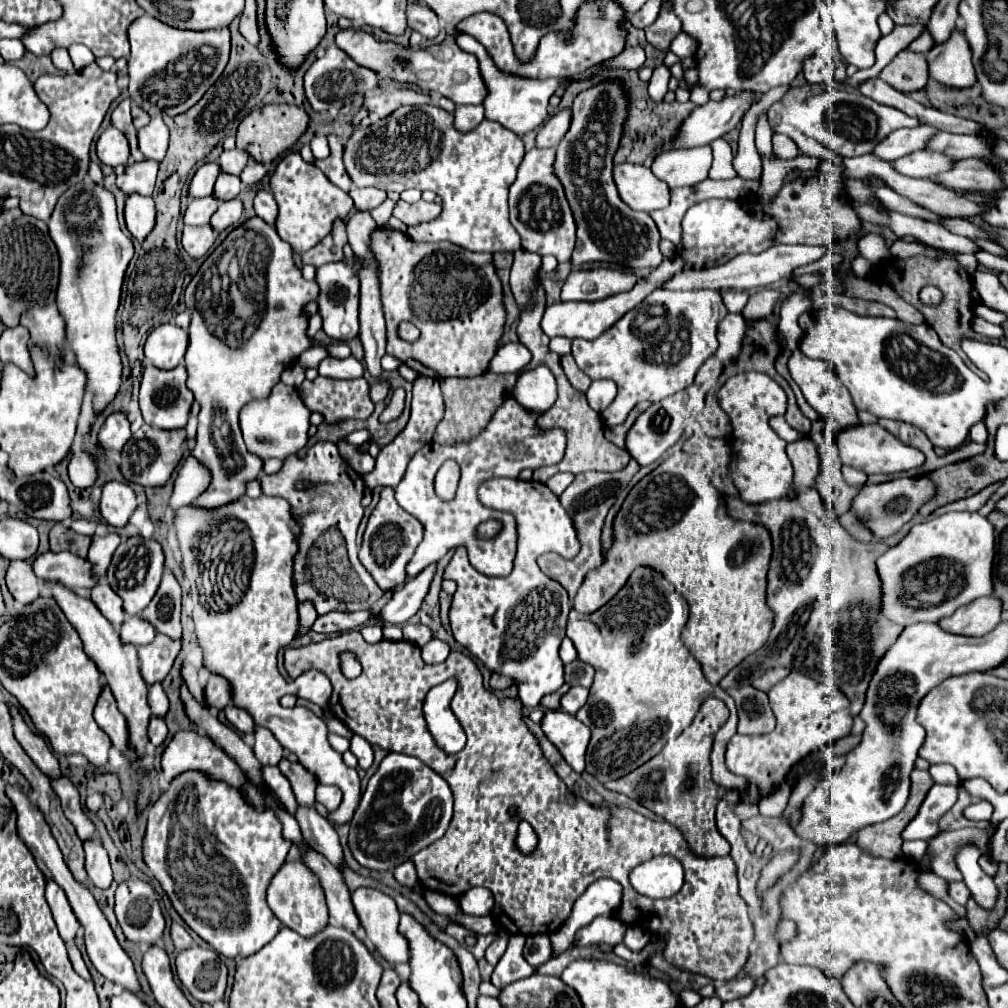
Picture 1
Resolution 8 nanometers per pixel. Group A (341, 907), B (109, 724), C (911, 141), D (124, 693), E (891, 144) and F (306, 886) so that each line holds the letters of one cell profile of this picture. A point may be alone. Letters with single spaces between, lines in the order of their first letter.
A
B
C E
D
F

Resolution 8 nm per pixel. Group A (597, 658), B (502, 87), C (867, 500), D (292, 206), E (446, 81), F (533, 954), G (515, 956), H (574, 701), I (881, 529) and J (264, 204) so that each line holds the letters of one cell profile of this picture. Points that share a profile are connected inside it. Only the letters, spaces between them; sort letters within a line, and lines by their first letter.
A
B
C I
D
E
F
G
H
J

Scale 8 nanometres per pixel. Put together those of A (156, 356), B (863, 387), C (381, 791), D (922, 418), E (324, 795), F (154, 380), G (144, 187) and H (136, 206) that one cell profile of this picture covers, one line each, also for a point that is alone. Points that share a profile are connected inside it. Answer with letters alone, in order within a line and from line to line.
A
B D
C
E
F
G
H

